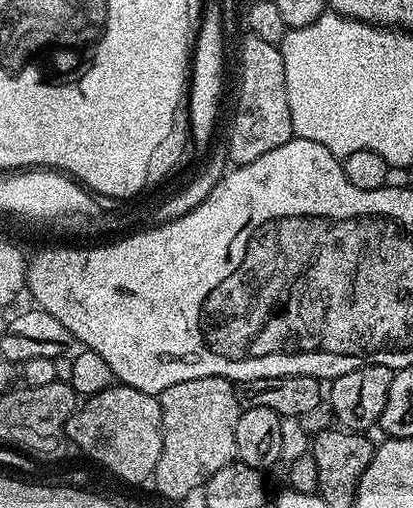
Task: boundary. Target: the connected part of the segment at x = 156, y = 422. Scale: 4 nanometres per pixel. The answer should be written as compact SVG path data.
M111 386L89 397L66 424L69 443L103 464L114 476L130 484L151 479L162 449L162 406L157 395L125 386Z

